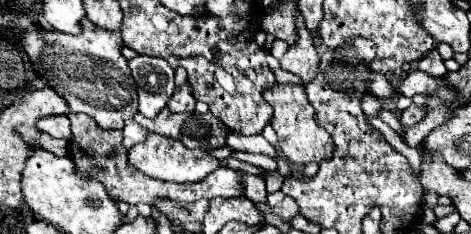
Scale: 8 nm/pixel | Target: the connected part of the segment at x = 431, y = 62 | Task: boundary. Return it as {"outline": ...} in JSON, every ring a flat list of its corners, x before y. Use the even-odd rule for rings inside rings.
{"outline":[[431,48,431,50,417,62,417,68,419,68,421,72,433,74,435,78,441,78,441,76,447,74,447,70,445,70,445,66,443,66,443,60,441,60,441,56,439,56,439,52,437,52,435,48]]}

